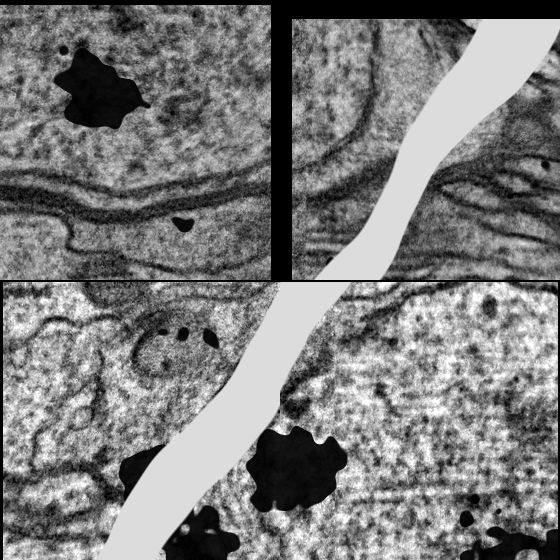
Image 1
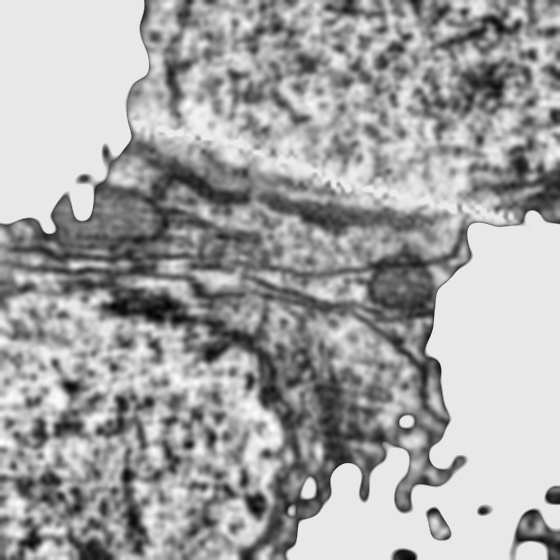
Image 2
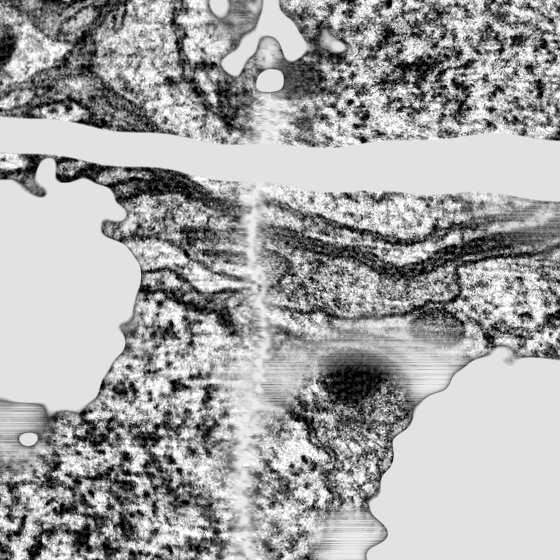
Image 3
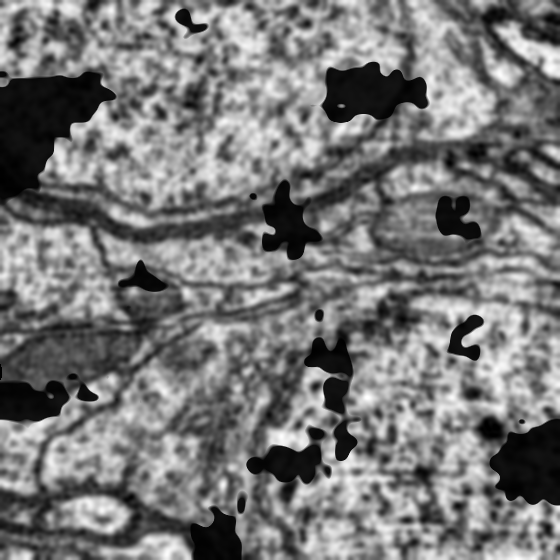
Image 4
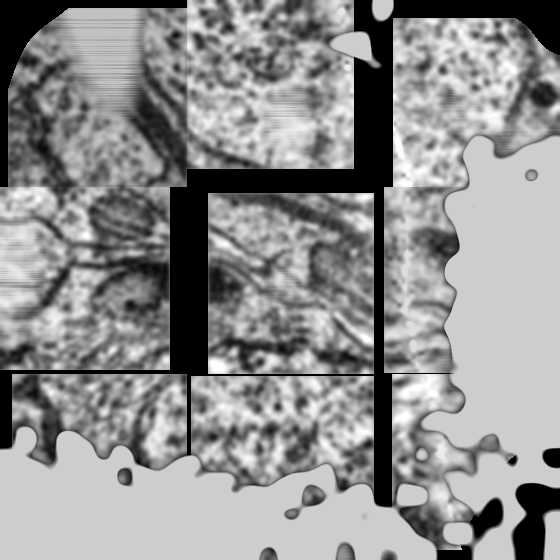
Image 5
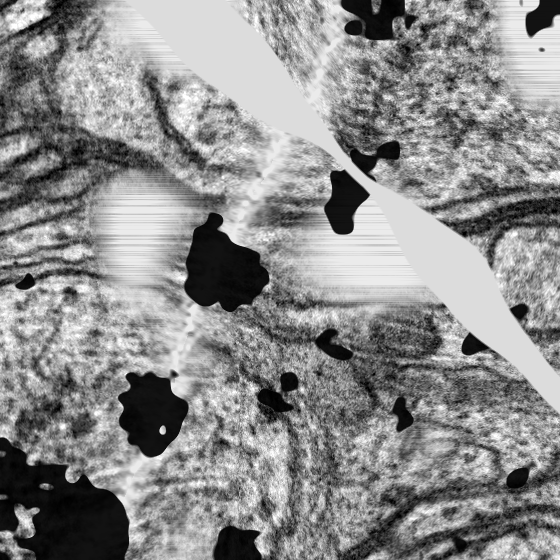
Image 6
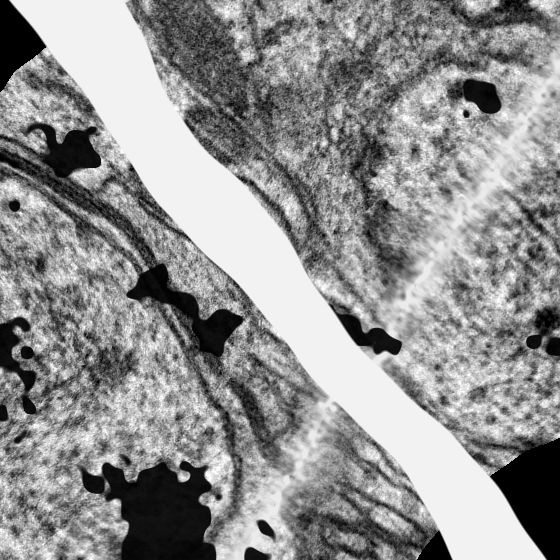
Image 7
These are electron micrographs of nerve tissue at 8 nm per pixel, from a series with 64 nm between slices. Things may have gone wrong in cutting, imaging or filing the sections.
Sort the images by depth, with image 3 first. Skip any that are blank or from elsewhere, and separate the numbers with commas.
3, 5, 1, 6, 7, 4, 2

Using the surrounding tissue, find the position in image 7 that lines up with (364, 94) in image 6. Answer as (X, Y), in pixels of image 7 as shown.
(73, 391)

